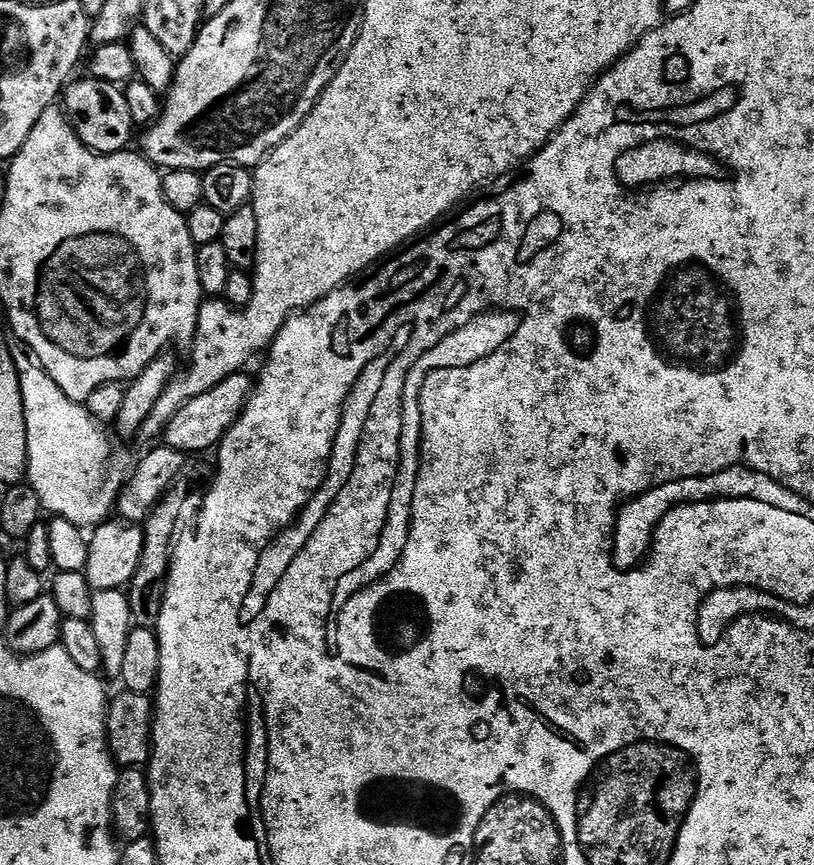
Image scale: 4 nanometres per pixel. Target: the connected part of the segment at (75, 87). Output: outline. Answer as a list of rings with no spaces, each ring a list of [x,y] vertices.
[[[91,78],[73,79],[62,93],[62,107],[78,138],[91,152],[109,156],[123,152],[131,145],[128,143],[132,140],[134,125],[124,93],[117,85]]]

